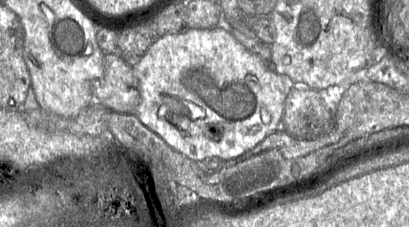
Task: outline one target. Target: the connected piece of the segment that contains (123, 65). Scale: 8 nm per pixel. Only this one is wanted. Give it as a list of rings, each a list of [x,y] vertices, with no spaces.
[[[105,54],[104,75],[92,84],[95,102],[117,113],[134,113],[140,91],[133,67],[120,55]]]

